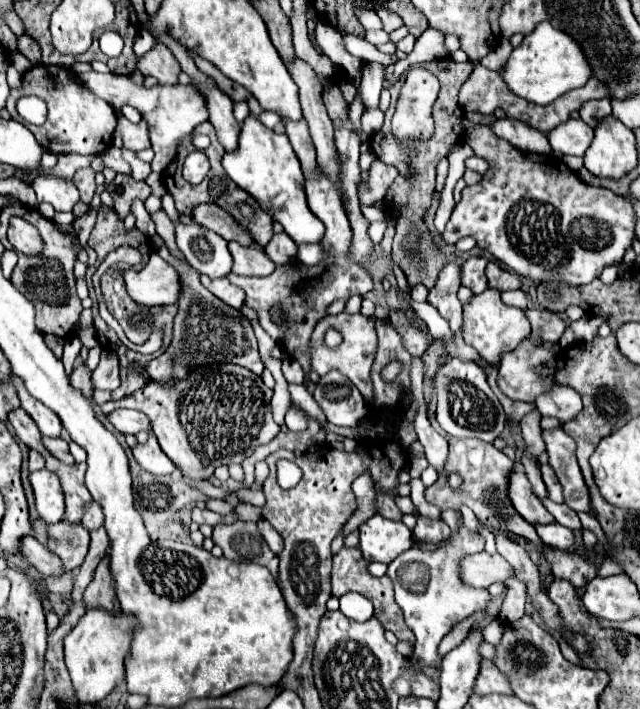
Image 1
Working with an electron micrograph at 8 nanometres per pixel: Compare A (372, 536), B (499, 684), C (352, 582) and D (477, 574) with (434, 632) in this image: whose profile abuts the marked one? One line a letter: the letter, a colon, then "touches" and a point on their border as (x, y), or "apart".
A: touches (399, 555)
B: apart
C: touches (401, 608)
D: touches (461, 576)

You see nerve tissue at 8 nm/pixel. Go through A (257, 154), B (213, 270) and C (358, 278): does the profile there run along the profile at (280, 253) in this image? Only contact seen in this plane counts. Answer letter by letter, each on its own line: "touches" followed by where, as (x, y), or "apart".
A: touches (290, 237)
B: apart
C: touches (286, 263)

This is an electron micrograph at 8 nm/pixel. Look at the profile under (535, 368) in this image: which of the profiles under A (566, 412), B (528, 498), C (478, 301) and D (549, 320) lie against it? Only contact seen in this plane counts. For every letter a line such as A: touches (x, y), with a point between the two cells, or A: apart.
A: touches (544, 392)
B: apart
C: touches (512, 349)
D: touches (537, 338)

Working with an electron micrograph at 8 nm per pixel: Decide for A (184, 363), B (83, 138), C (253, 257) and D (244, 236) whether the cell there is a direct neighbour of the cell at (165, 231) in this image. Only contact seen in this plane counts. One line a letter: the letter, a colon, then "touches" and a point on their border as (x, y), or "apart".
A: touches (167, 248)
B: apart
C: apart
D: apart

